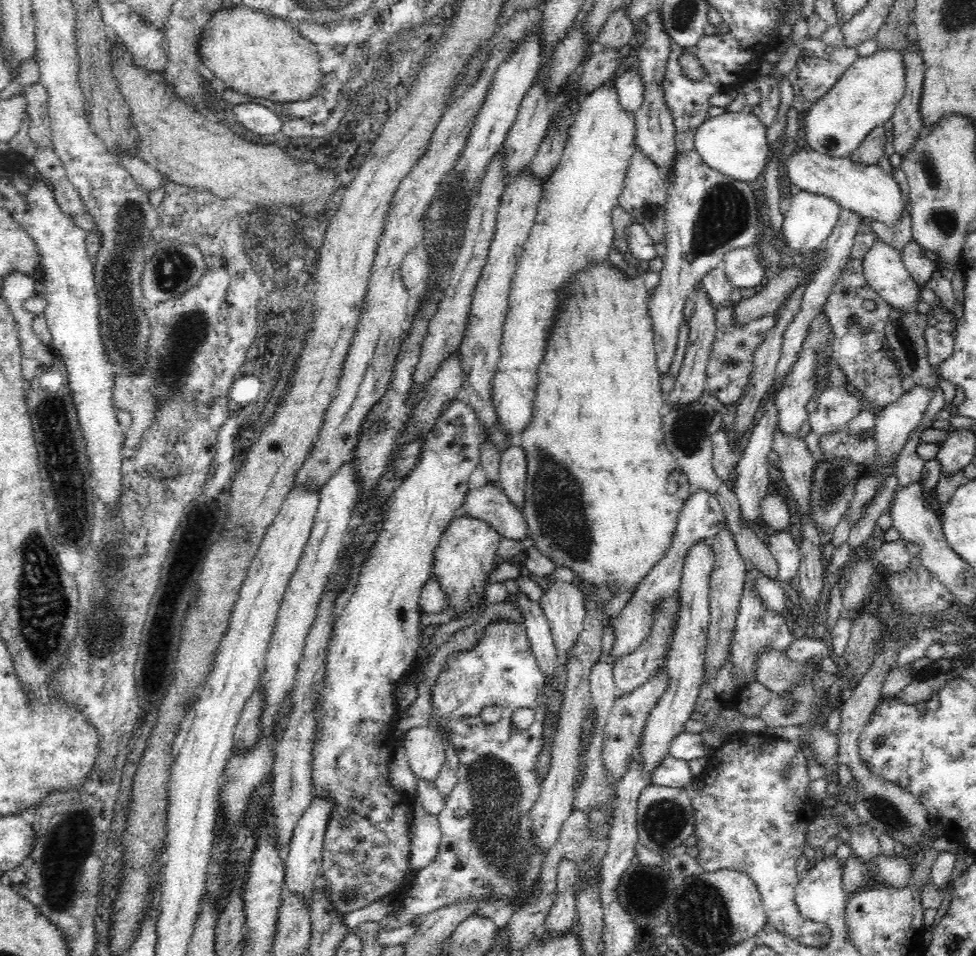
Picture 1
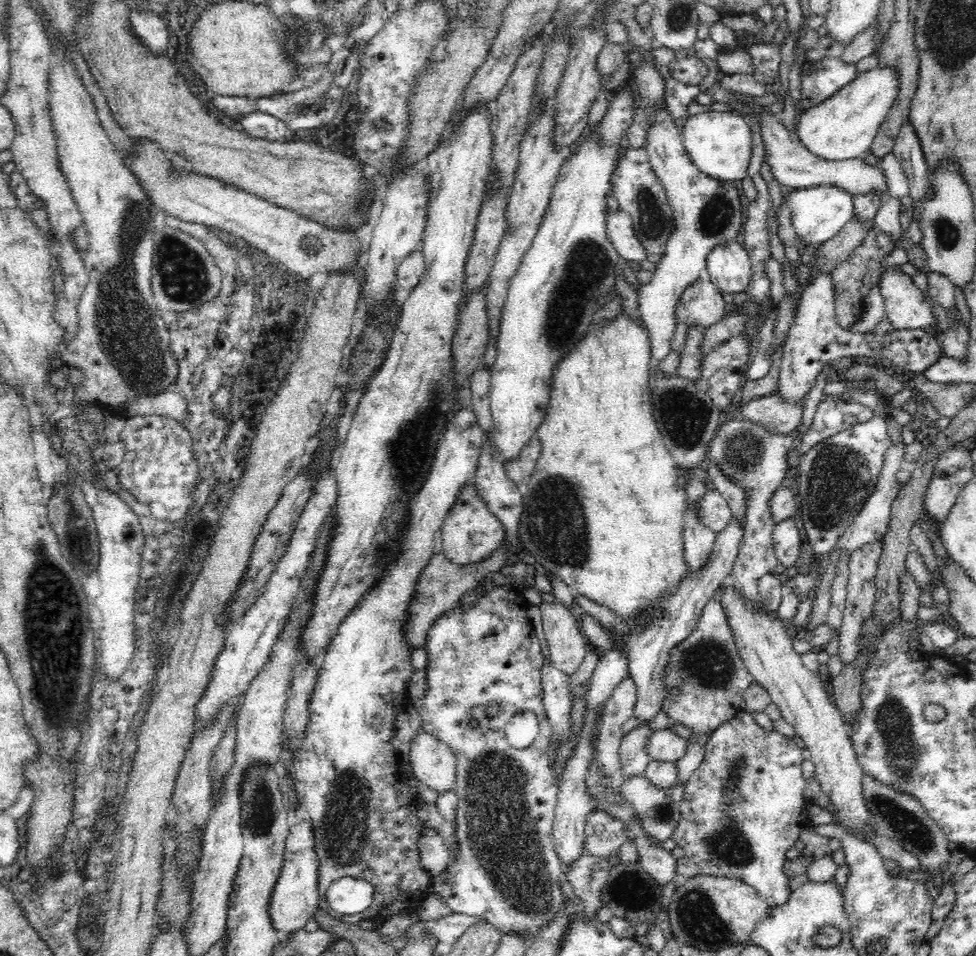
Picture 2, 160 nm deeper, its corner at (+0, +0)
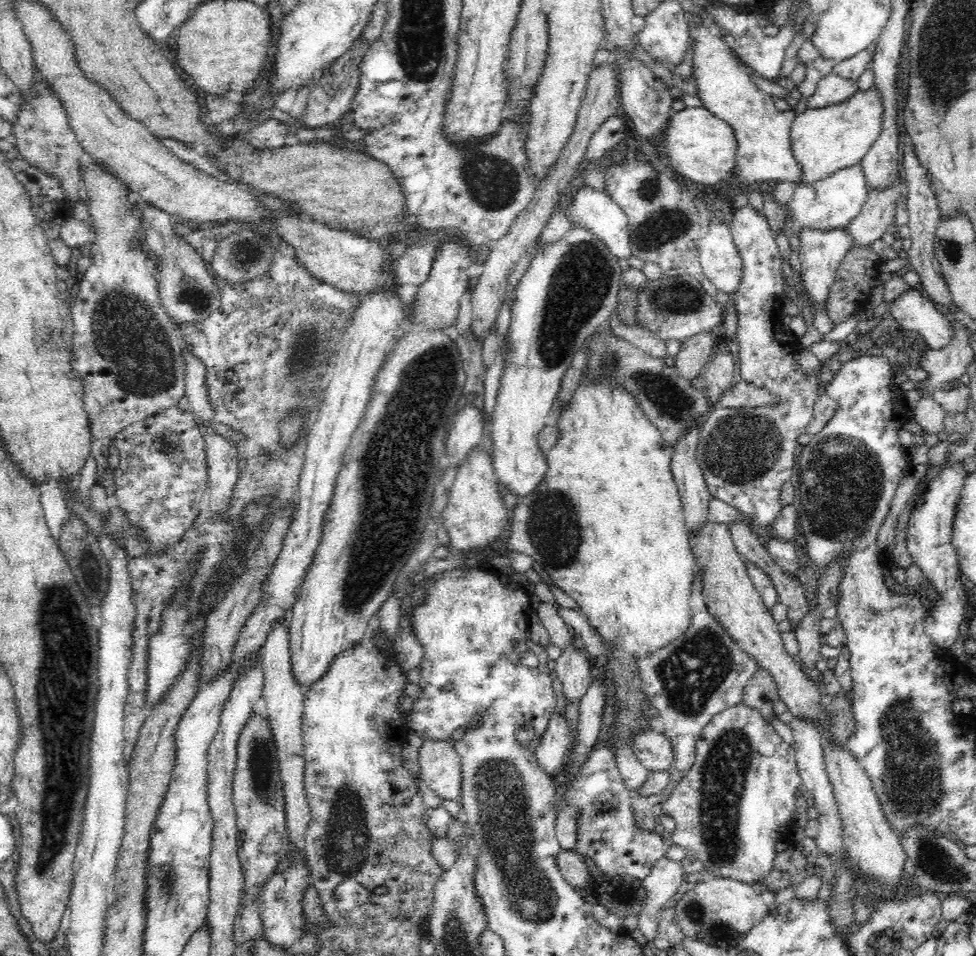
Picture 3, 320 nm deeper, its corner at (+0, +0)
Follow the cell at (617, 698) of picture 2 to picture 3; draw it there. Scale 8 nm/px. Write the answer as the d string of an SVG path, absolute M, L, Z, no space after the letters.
M609 744L592 748L580 771L582 772L578 772L578 776L574 776L570 782L568 792L562 792L568 805L578 811L578 840L574 852L583 858L590 858L596 868L608 876L624 876L643 881L650 874L654 862L666 857L669 842L662 835L637 825L632 807L634 794L625 786Z

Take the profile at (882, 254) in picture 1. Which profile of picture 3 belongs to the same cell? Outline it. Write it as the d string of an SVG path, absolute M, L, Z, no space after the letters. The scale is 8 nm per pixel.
M908 288L890 305L888 314L892 314L894 322L902 329L919 333L930 349L944 348L953 340L955 331L952 324L918 290Z

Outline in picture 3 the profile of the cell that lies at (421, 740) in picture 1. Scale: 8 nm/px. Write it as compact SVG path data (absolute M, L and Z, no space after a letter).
M424 740L419 748L421 780L441 799L461 798L461 758L451 742Z

